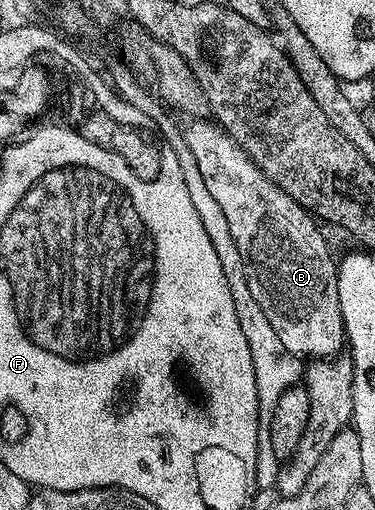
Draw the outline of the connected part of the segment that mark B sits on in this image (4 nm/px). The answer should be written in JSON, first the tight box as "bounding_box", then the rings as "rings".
{"bounding_box":[185,121,345,359],"rings":[[[199,121],[185,129],[187,146],[197,159],[197,167],[201,177],[205,179],[205,187],[209,187],[209,195],[217,199],[225,219],[229,222],[229,231],[237,243],[237,251],[241,251],[241,259],[245,263],[245,279],[249,279],[249,291],[253,291],[253,299],[261,303],[261,311],[273,323],[273,331],[281,338],[281,343],[290,353],[303,359],[330,359],[344,348],[345,334],[343,316],[337,291],[339,271],[336,258],[331,258],[331,249],[323,238],[320,222],[312,214],[294,201],[277,183],[273,183],[251,160],[240,145],[228,135],[218,124]]]}

